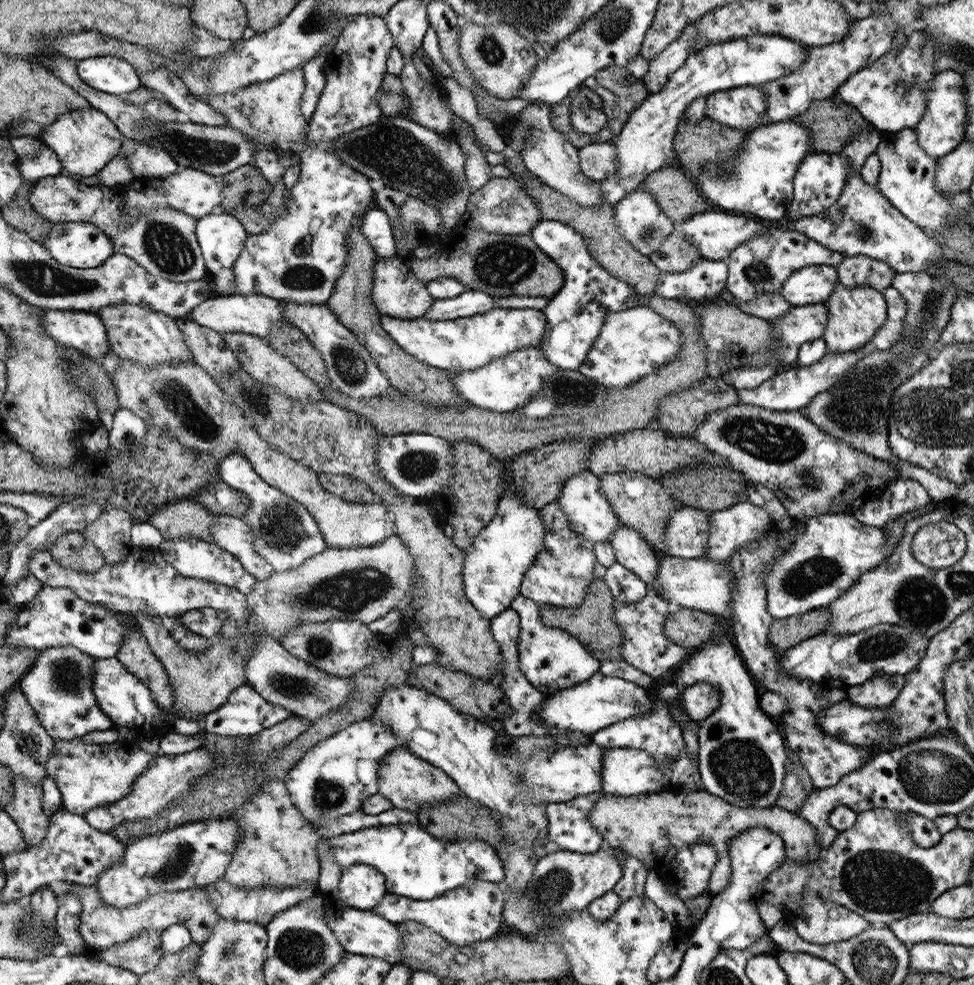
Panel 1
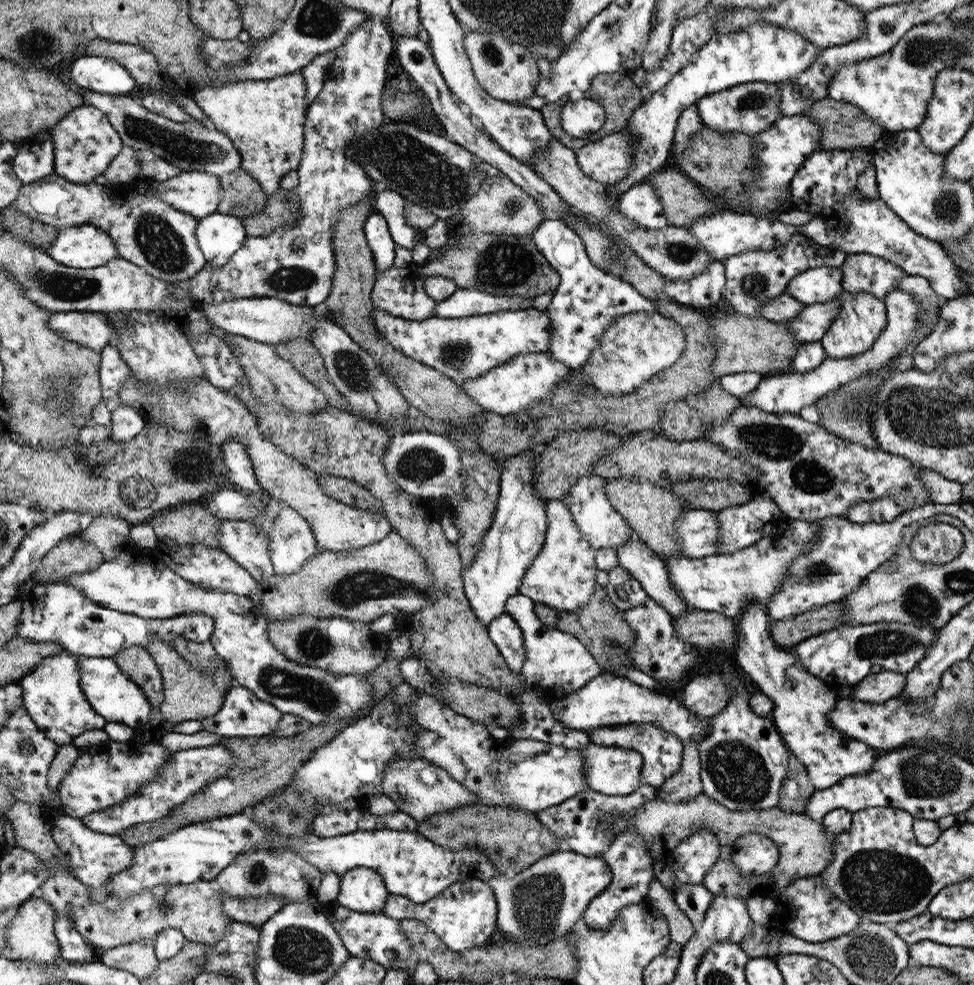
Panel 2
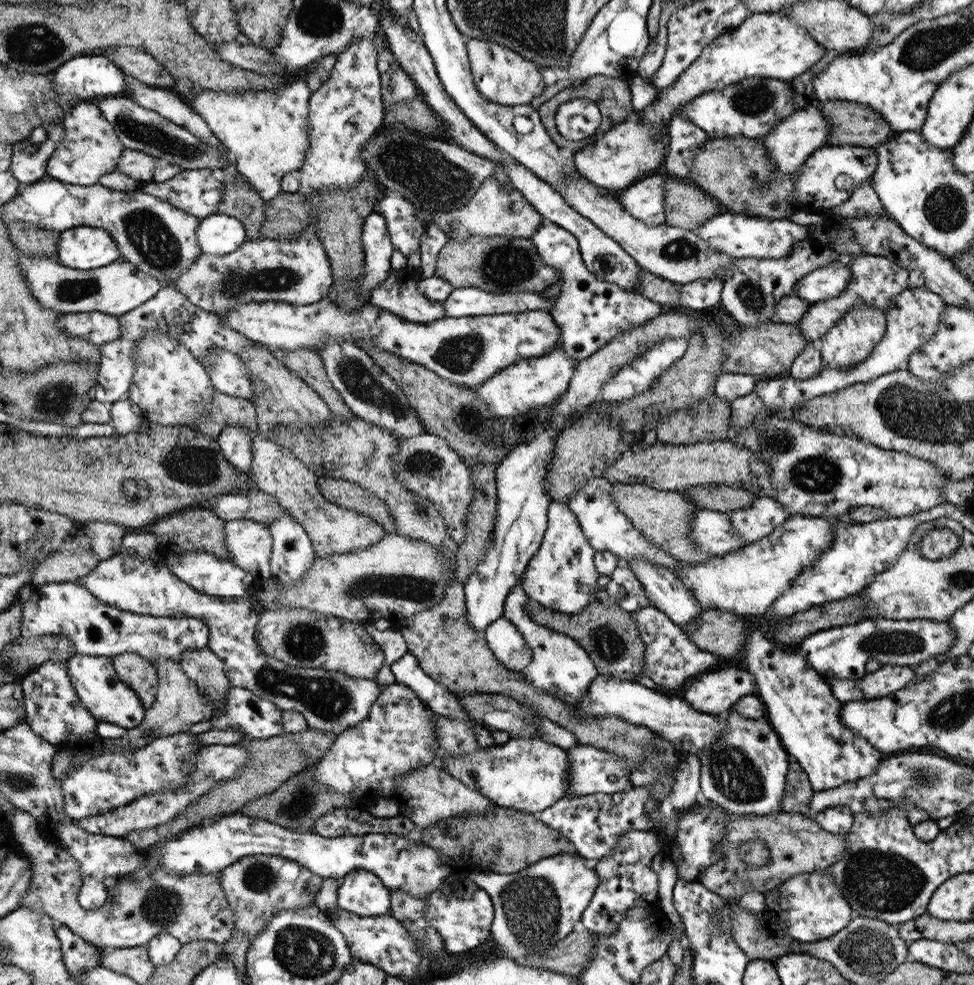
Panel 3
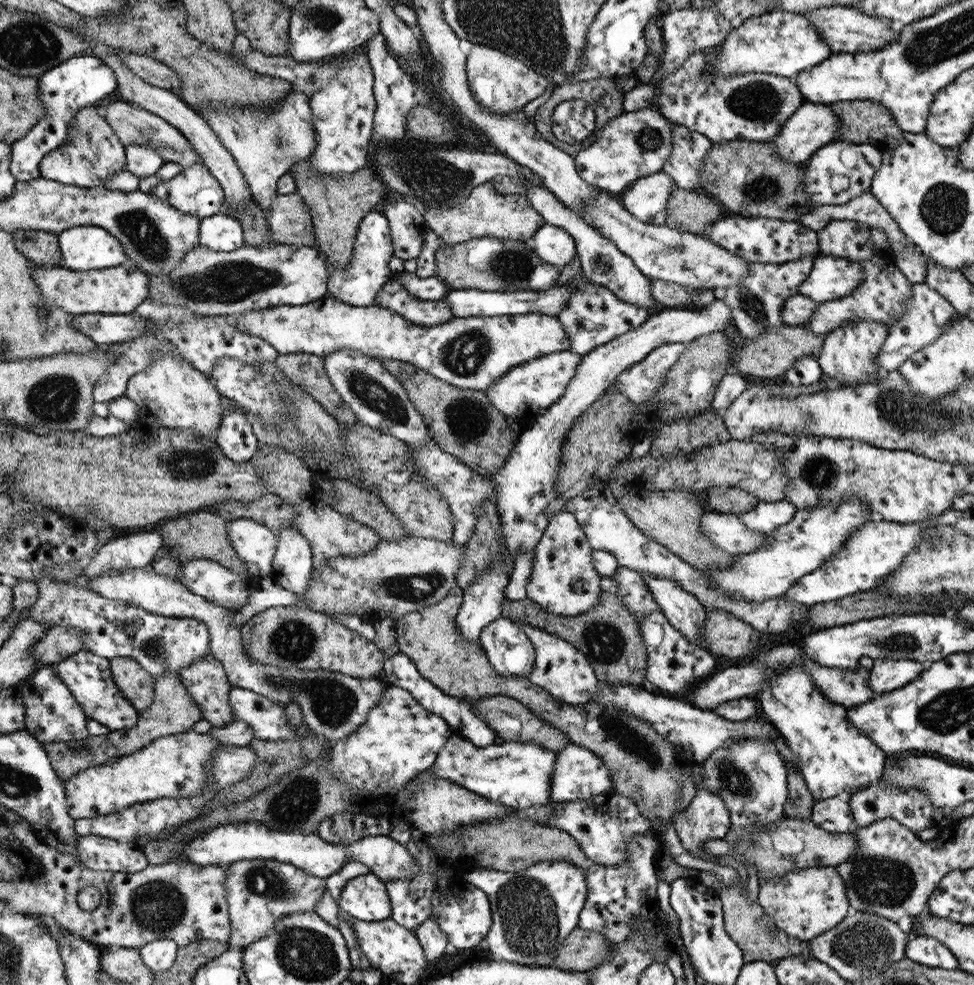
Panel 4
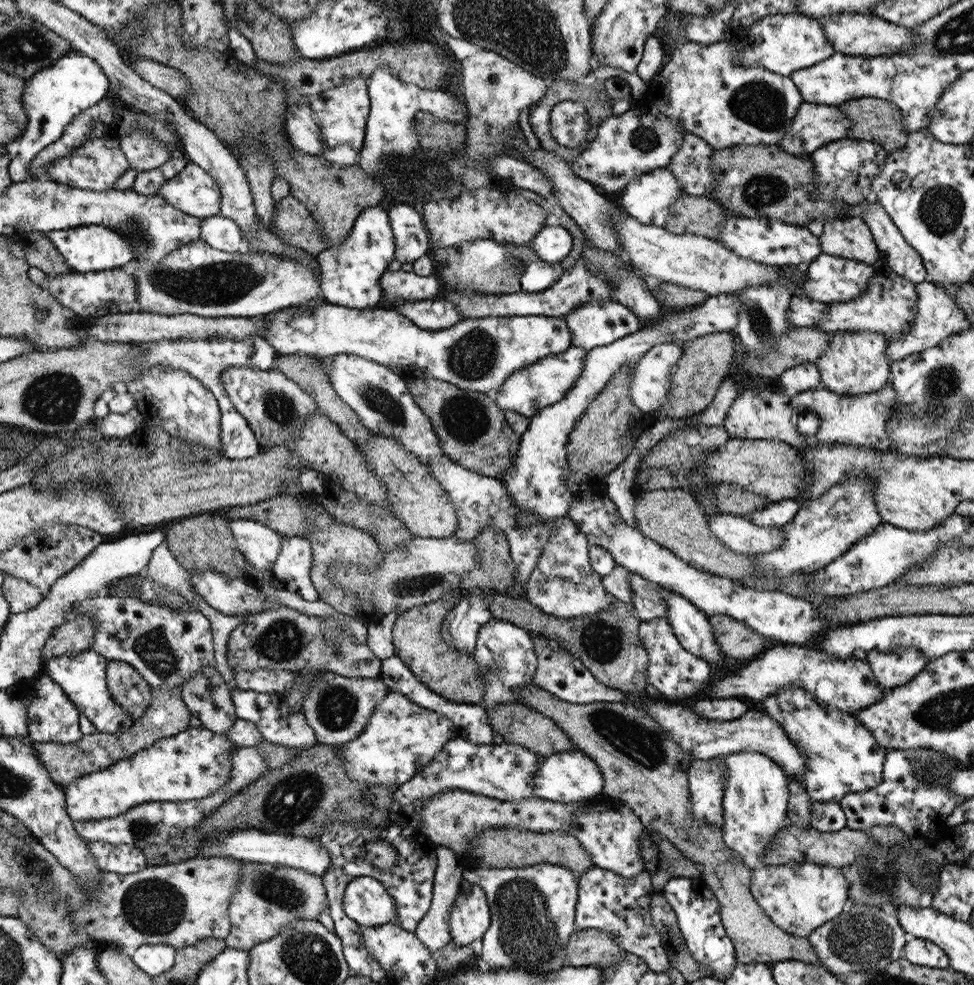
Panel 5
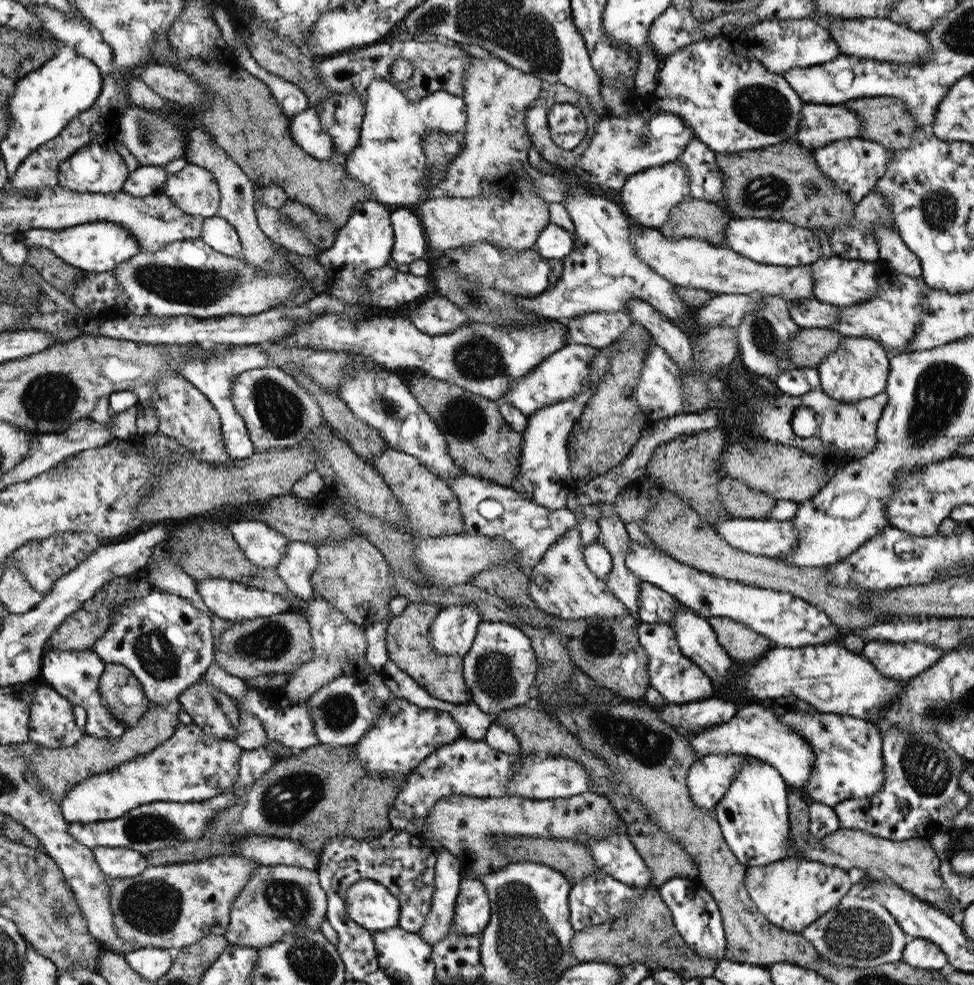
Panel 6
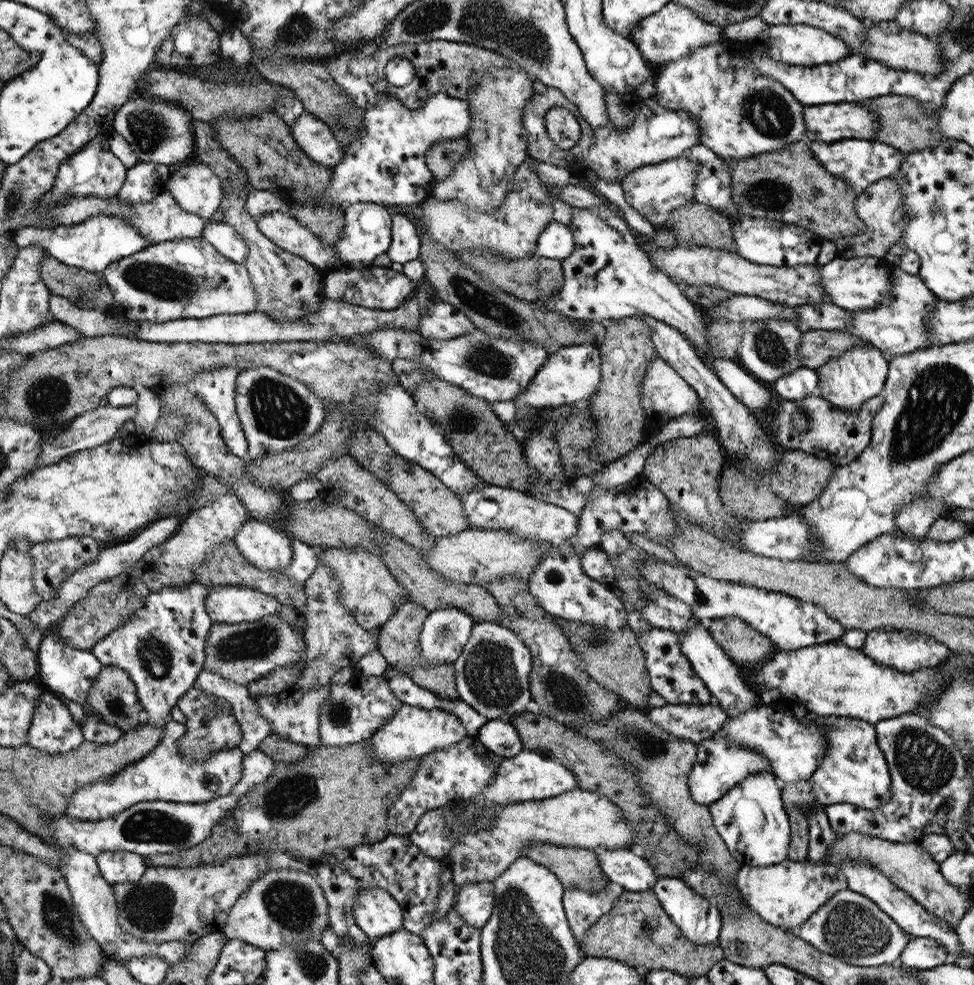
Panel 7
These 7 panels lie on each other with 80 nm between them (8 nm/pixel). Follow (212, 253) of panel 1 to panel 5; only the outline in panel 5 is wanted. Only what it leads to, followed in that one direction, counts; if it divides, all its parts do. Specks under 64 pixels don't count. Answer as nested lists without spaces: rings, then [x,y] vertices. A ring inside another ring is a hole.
[[[223,214],[211,216],[202,220],[202,237],[216,250],[236,252],[245,248],[244,236],[239,226]]]

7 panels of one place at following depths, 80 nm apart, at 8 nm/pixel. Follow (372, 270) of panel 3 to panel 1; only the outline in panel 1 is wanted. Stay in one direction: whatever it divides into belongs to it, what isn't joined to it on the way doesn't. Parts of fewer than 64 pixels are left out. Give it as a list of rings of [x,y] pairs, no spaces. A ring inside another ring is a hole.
[[[370,209],[362,217],[362,234],[369,240],[379,258],[396,256],[395,234],[390,217],[381,209]]]

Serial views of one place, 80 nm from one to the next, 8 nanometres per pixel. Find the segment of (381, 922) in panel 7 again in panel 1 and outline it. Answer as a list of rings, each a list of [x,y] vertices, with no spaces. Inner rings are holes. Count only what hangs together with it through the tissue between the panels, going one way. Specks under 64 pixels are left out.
[[[353,864],[342,868],[337,900],[346,906],[373,911],[387,893],[385,875],[375,866]]]

